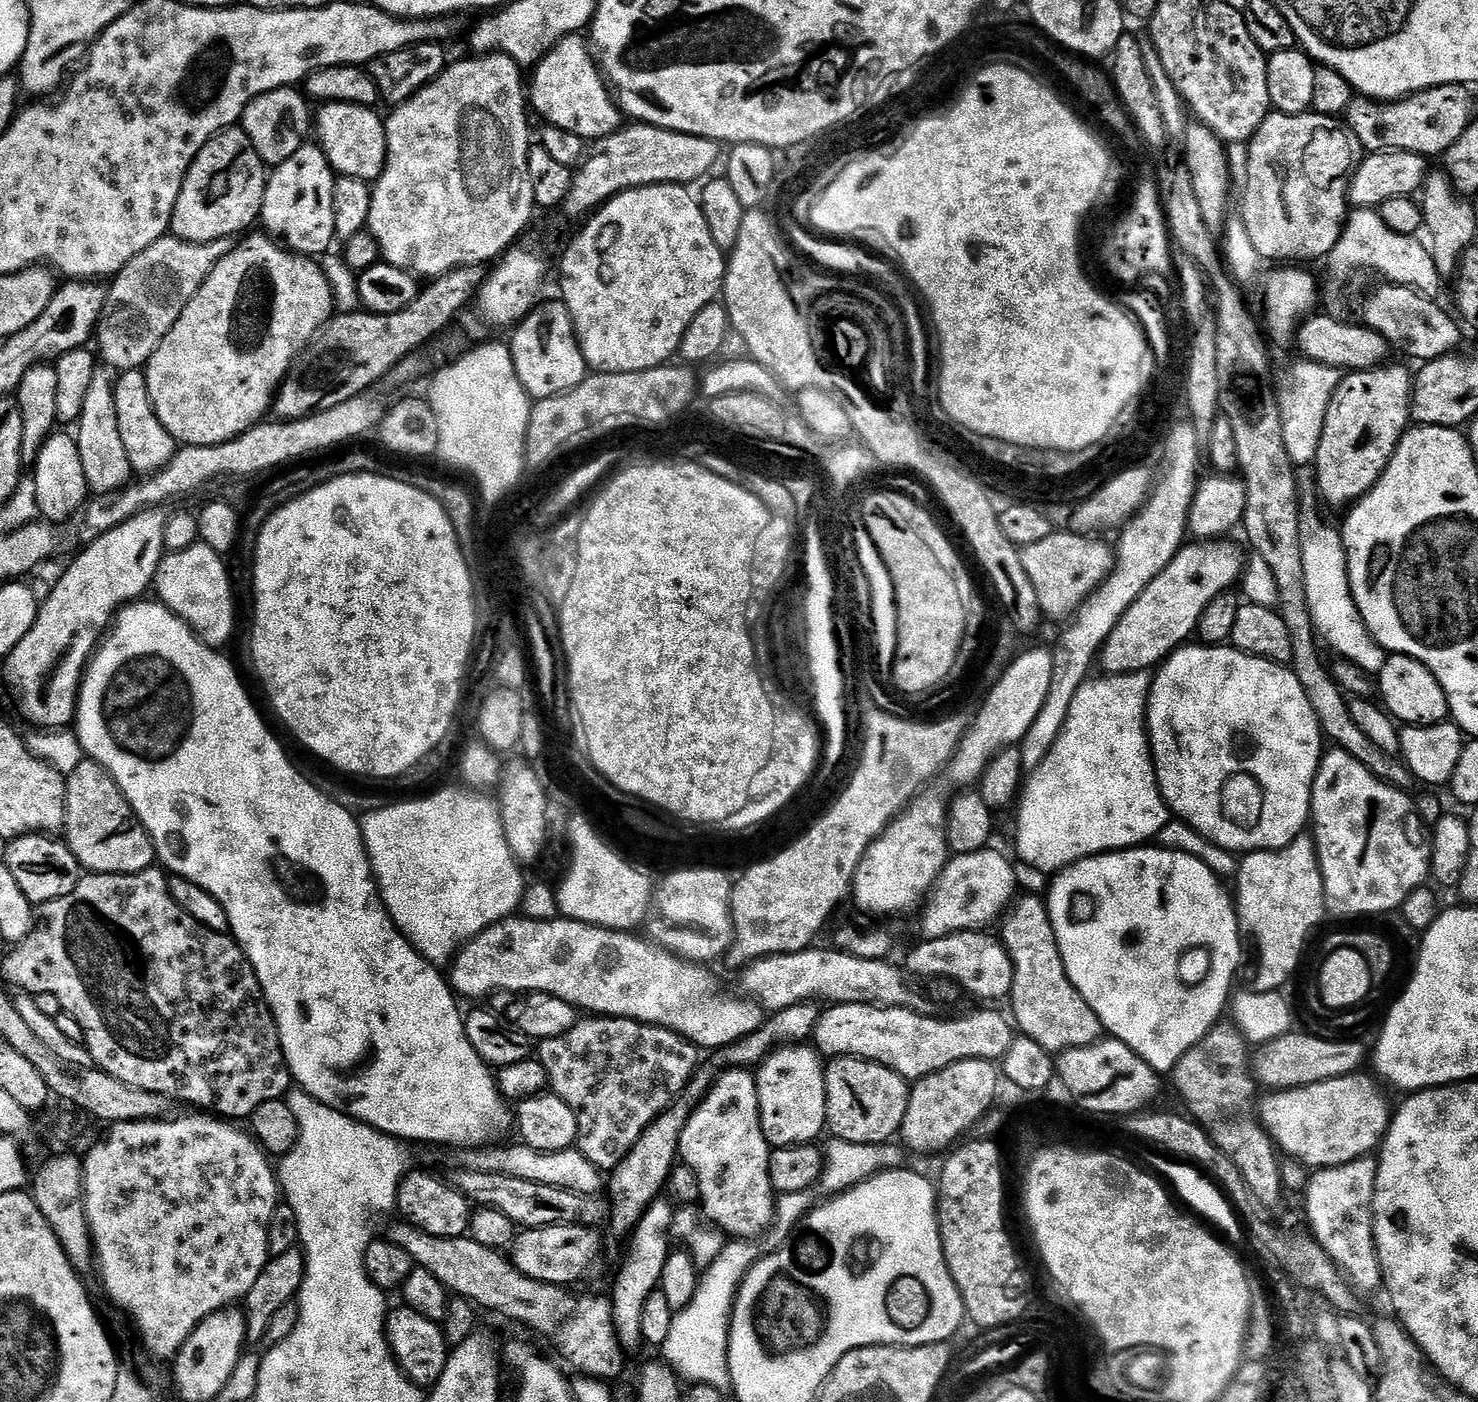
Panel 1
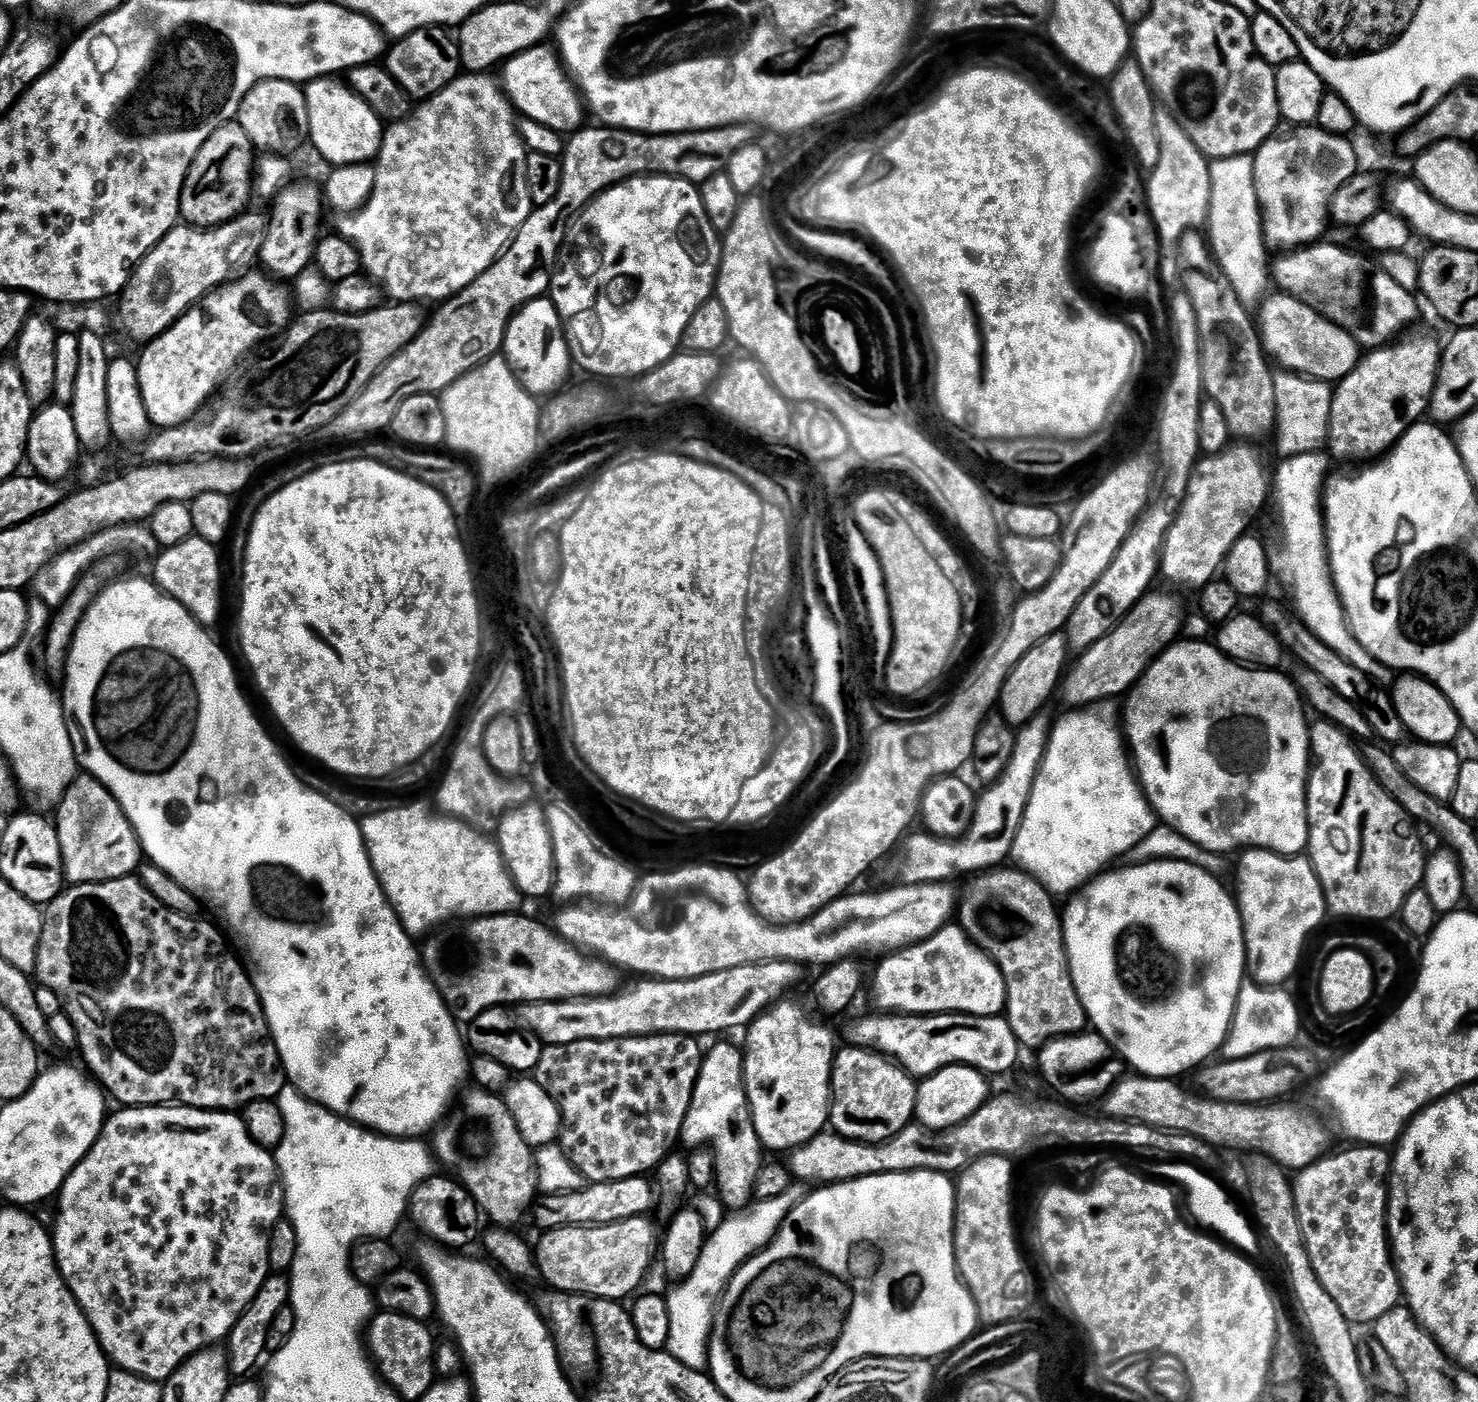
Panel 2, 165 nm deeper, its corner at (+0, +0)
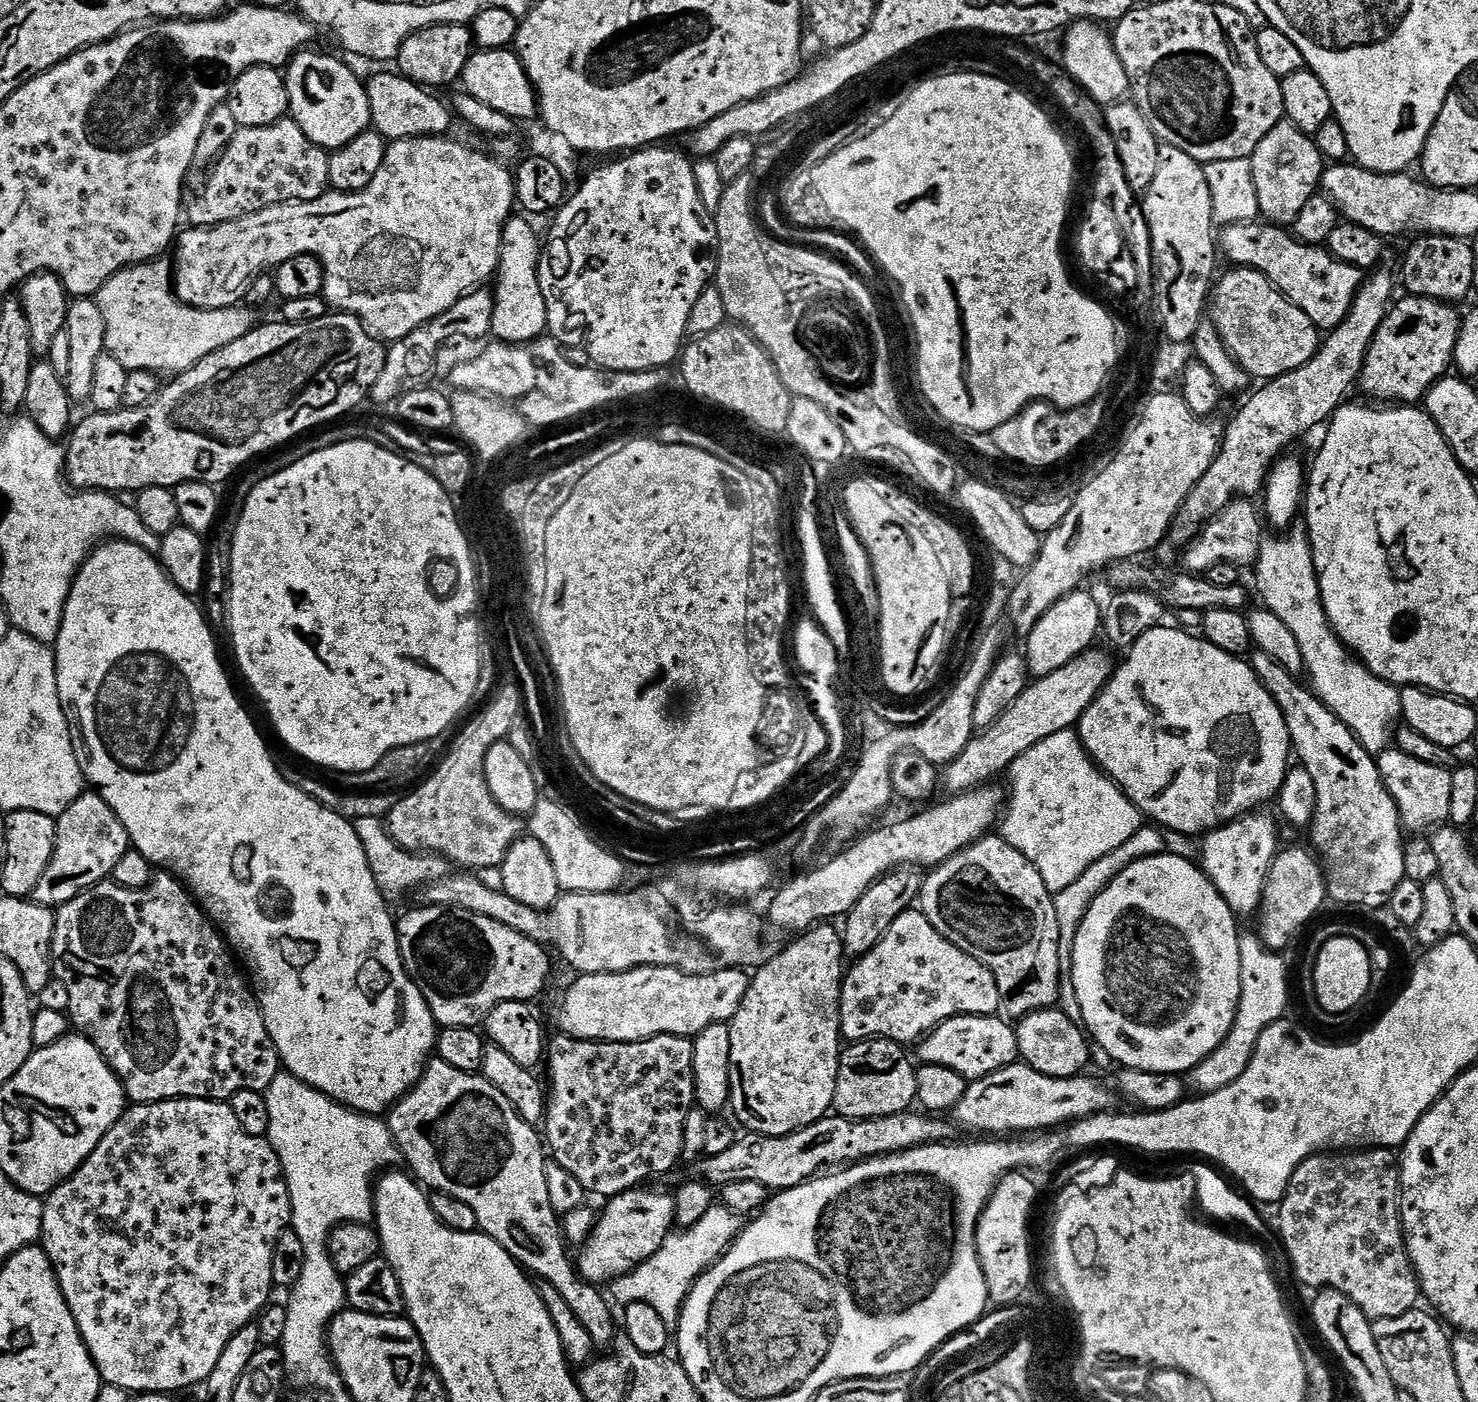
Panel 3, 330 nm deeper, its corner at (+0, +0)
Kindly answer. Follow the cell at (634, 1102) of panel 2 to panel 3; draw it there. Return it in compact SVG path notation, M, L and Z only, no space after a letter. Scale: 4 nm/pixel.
M556 1034L553 1040L551 1037L546 1048L548 1080L546 1079L546 1119L542 1128L546 1133L546 1144L550 1149L551 1159L553 1156L556 1159L553 1161L559 1167L574 1174L574 1178L578 1178L581 1189L585 1193L593 1192L596 1196L604 1196L603 1198L621 1196L623 1192L630 1192L647 1185L644 1183L654 1179L655 1176L666 1175L676 1163L681 1163L687 1115L697 1107L692 1045L693 1041L686 1036L655 1036L642 1042L614 1042L613 1044L607 1044L605 1040L576 1040L572 1036L563 1034Z

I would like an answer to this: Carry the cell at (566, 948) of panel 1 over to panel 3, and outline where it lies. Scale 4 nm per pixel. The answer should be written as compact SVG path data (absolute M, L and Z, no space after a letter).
M423 907L399 917L400 953L404 959L404 968L422 990L441 1029L479 1029L502 1002L535 1001L535 996L547 986L552 960L544 953L547 952L545 945L526 938L526 934L518 934L518 930L512 930L502 922L494 922L494 918L486 918L470 910Z

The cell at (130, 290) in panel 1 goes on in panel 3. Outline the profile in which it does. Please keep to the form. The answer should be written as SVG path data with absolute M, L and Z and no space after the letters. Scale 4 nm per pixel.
M447 135L442 136L415 136L409 140L394 140L388 144L388 152L384 155L382 170L374 174L374 182L366 186L361 192L342 192L339 194L325 194L317 200L299 200L293 204L279 204L270 206L266 210L258 210L246 218L238 218L234 222L222 222L213 228L189 227L188 232L181 231L174 244L174 267L172 270L172 283L176 289L176 297L192 308L235 308L245 299L248 291L257 277L271 273L282 262L290 258L298 258L298 254L316 256L324 267L324 291L322 293L333 309L357 316L368 328L368 332L381 342L395 342L406 338L415 328L429 324L438 318L454 302L470 292L481 287L483 280L497 275L500 266L500 253L505 247L504 226L508 223L514 212L516 204L516 182L507 163L501 162L487 151L475 152L456 140L448 140Z

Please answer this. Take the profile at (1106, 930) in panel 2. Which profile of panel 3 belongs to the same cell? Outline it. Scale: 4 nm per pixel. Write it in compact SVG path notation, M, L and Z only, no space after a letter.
M1165 854L1151 856L1126 866L1126 870L1122 870L1122 874L1118 874L1114 882L1110 882L1110 886L1102 890L1098 898L1094 898L1078 930L1078 938L1074 938L1070 975L1074 982L1074 990L1078 994L1078 1006L1082 1006L1083 1027L1095 1043L1097 1040L1117 1060L1117 1065L1151 1072L1187 1074L1224 1041L1226 1034L1230 1034L1234 1026L1240 1001L1240 932L1238 927L1236 928L1238 918L1232 913L1228 903L1220 897L1211 880L1193 861L1192 864L1180 856Z

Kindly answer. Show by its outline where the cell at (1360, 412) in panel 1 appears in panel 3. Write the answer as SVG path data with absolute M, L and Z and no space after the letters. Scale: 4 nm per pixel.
M1409 295L1403 299L1395 301L1378 328L1366 354L1358 388L1368 396L1388 400L1384 402L1412 406L1423 401L1433 384L1453 367L1462 316L1455 312L1457 309L1453 305L1443 300Z

